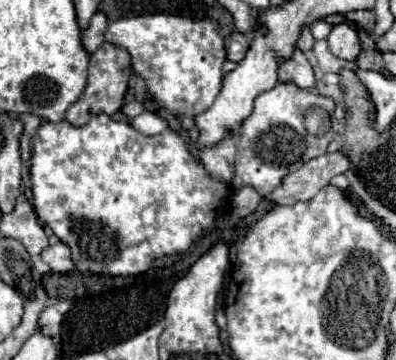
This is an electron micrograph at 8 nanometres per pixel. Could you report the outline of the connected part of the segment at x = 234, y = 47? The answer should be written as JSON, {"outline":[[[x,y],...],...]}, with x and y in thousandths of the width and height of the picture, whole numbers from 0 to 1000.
{"outline":[[[586,89],[581,100],[566,106],[566,128],[571,128],[571,161],[586,167],[586,172],[601,172],[621,150],[626,106],[606,89]]]}

